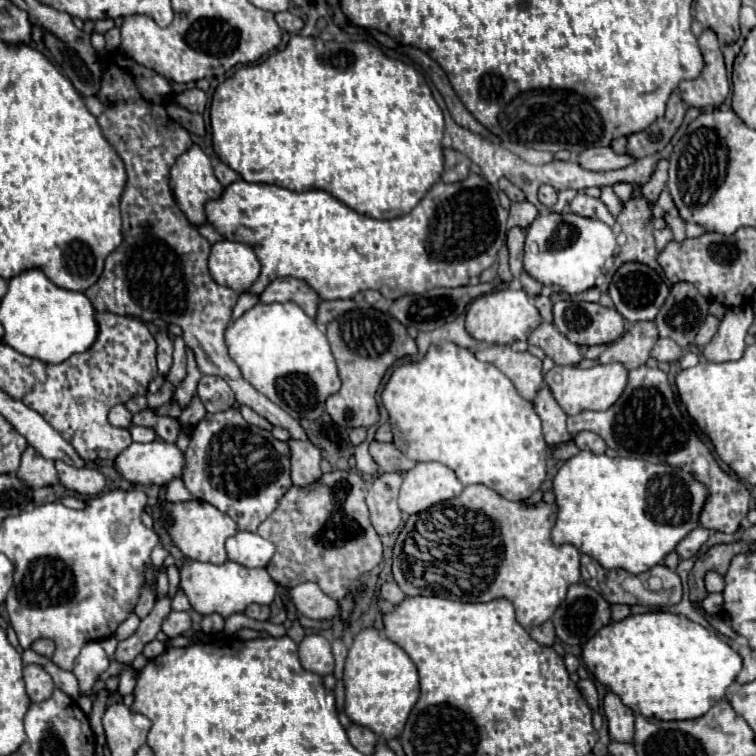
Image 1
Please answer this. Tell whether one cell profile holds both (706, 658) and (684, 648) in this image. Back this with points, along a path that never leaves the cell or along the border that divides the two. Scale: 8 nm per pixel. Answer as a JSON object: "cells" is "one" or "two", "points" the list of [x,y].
{"cells":"one","points":[[695,656]]}

